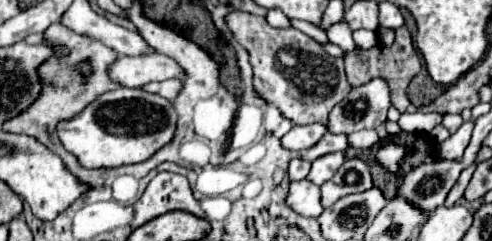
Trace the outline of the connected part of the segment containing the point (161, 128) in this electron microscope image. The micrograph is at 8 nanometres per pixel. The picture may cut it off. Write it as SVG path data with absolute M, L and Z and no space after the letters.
M116 88L116 90L104 92L102 96L98 96L72 120L58 122L56 132L58 132L64 148L68 152L72 152L84 168L116 168L116 166L124 166L124 164L144 162L156 150L160 150L164 144L168 144L176 130L176 118L178 118L178 114L170 100L166 100L158 94L146 94L140 88Z

